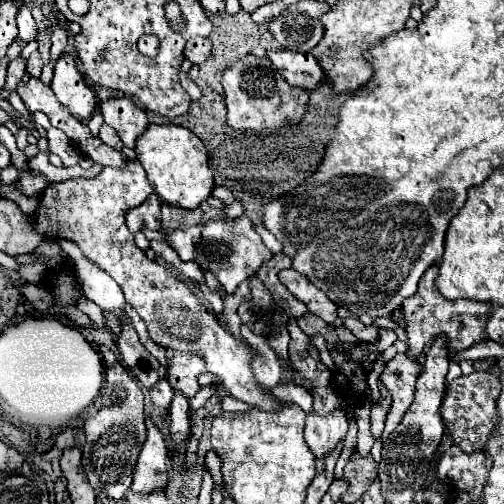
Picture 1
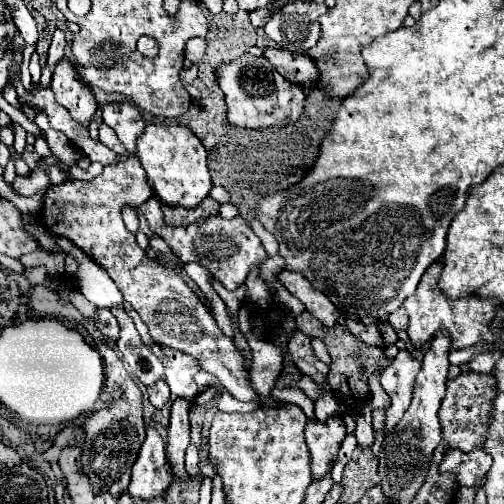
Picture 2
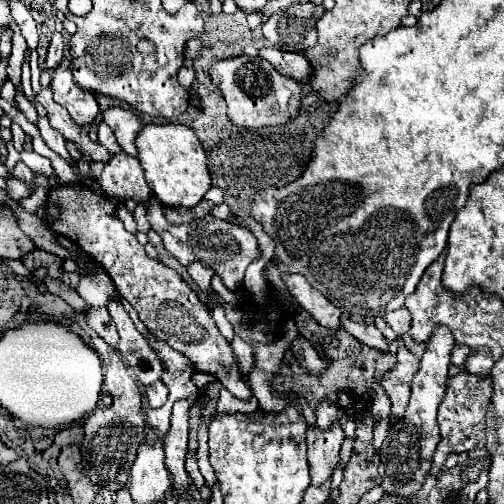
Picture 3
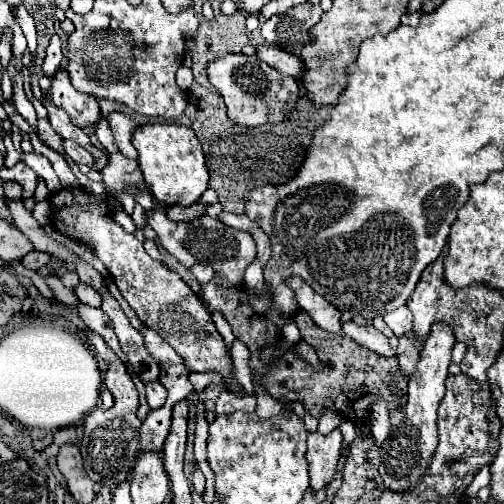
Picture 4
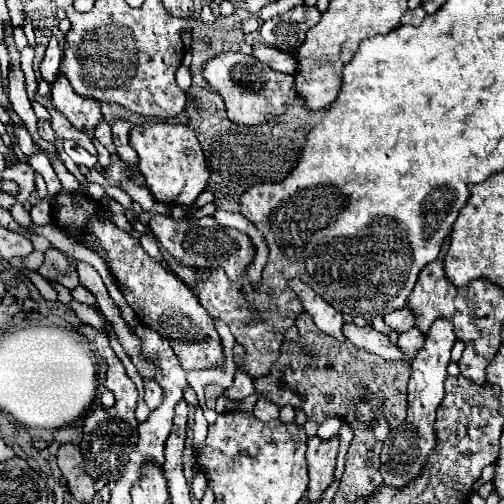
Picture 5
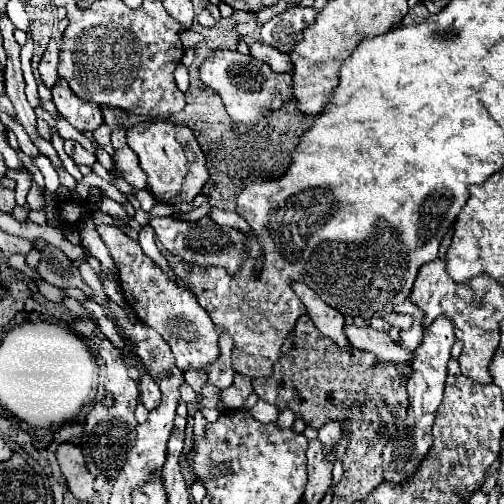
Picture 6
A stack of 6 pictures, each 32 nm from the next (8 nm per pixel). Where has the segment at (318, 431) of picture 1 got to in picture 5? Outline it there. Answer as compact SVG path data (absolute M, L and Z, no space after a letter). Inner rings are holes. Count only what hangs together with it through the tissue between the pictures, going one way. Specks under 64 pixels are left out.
M338 434L332 436L330 440L322 440L320 436L310 436L308 438L308 452L306 452L308 474L310 474L308 494L310 494L312 502L316 502L320 498L320 494L334 480L338 446L340 446L340 436Z

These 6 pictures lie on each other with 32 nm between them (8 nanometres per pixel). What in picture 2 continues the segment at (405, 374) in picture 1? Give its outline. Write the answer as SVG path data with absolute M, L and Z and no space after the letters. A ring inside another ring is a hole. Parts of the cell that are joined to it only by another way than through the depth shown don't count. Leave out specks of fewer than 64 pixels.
M400 350L380 376L380 384L392 400L392 404L386 412L384 428L386 434L390 434L390 430L396 428L398 420L408 410L408 404L412 400L410 398L412 396L412 382L416 378L416 372L420 370L420 364L422 362L416 356L412 356L408 350Z

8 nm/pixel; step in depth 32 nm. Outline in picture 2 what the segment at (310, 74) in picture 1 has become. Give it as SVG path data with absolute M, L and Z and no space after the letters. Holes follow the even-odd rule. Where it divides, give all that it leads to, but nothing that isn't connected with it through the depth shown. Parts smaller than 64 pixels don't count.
M266 48L264 56L292 84L314 88L320 80L316 62L308 54L296 54L296 52L288 52L280 48Z

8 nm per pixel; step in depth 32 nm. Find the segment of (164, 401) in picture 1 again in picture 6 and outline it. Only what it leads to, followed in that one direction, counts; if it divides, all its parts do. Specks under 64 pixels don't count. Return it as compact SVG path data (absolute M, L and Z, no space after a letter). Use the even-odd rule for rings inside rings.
M142 376L140 400L148 410L154 410L160 404L160 388L156 388L156 382L150 376Z

